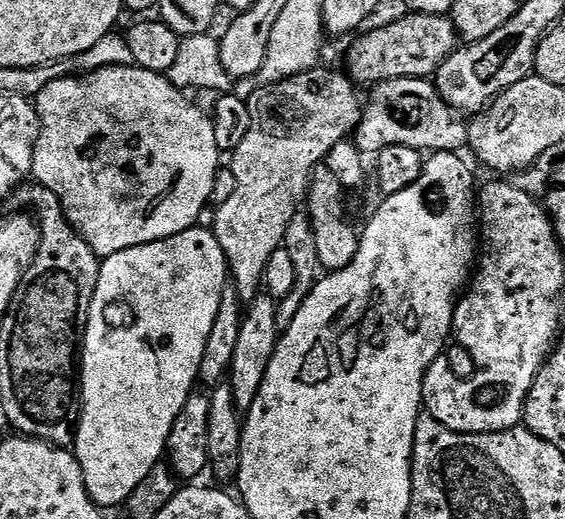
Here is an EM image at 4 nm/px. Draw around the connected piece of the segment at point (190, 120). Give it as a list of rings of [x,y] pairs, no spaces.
[[[132,65],[110,66],[94,70],[92,73],[60,78],[56,82],[46,84],[46,87],[42,88],[42,91],[34,98],[36,113],[40,116],[40,134],[38,143],[34,147],[31,180],[49,189],[59,199],[69,225],[79,233],[81,239],[92,248],[97,257],[103,259],[118,251],[126,251],[130,247],[164,241],[167,237],[185,233],[197,224],[195,221],[199,219],[200,212],[207,207],[208,200],[216,189],[216,172],[220,169],[222,151],[214,139],[211,116],[199,104],[191,105],[184,97],[187,96],[176,89],[165,74]]]

